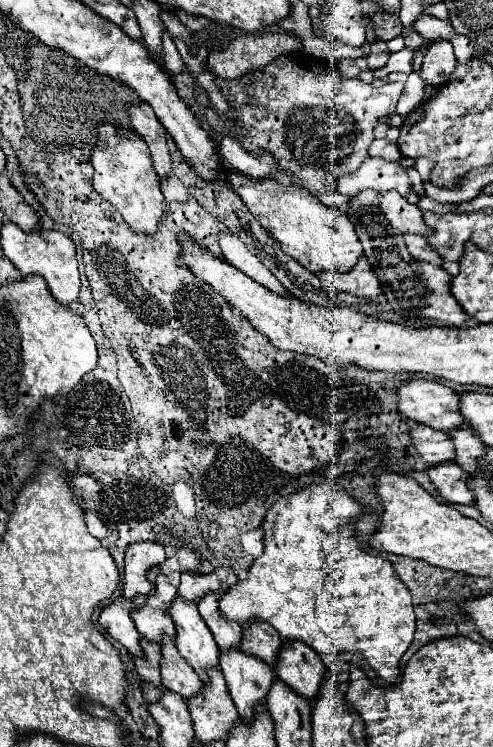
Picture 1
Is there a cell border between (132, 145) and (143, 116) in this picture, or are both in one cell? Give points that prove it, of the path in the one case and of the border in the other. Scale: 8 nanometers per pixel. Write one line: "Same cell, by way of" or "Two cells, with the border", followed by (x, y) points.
Two cells, with the border (132, 130), (134, 130), (146, 142), (146, 145), (148, 146), (153, 161), (153, 168), (156, 170), (157, 176), (161, 180)

